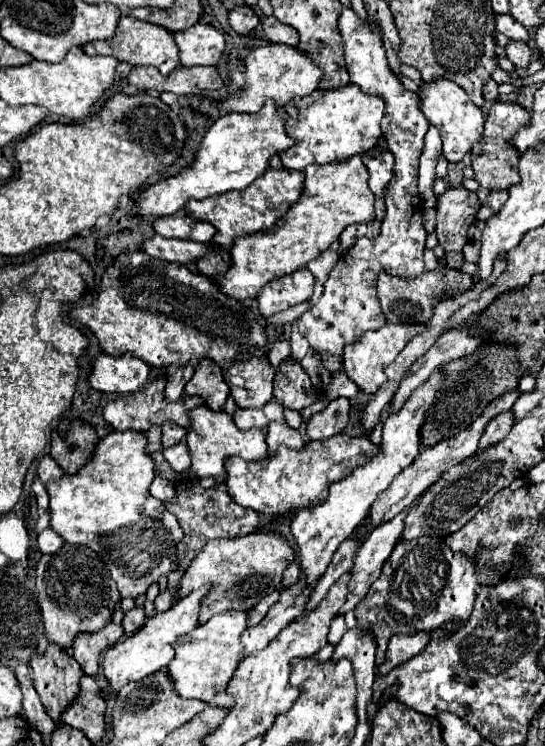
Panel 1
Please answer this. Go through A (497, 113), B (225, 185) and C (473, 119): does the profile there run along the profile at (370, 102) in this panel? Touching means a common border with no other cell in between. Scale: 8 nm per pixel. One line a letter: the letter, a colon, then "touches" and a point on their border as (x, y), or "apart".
A: apart
B: touches (285, 132)
C: apart

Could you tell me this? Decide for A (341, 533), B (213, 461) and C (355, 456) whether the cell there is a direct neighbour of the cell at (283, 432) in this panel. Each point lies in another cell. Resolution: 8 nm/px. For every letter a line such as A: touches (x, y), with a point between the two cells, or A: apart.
A: apart
B: touches (266, 442)
C: touches (288, 447)

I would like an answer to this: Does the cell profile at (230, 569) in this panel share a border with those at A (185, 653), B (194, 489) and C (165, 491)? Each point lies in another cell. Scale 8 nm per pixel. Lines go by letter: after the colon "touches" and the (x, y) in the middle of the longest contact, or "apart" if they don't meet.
A: touches (223, 612)
B: touches (203, 546)
C: apart

